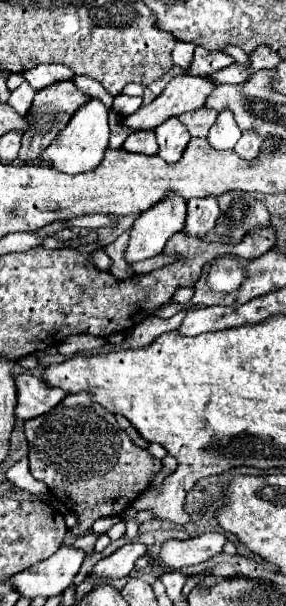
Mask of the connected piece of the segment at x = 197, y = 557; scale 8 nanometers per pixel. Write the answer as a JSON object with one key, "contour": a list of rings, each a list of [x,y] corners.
{"contour":[[[218,532],[202,534],[190,540],[168,540],[162,544],[162,562],[172,568],[184,568],[190,564],[200,564],[224,550],[228,538]]]}

